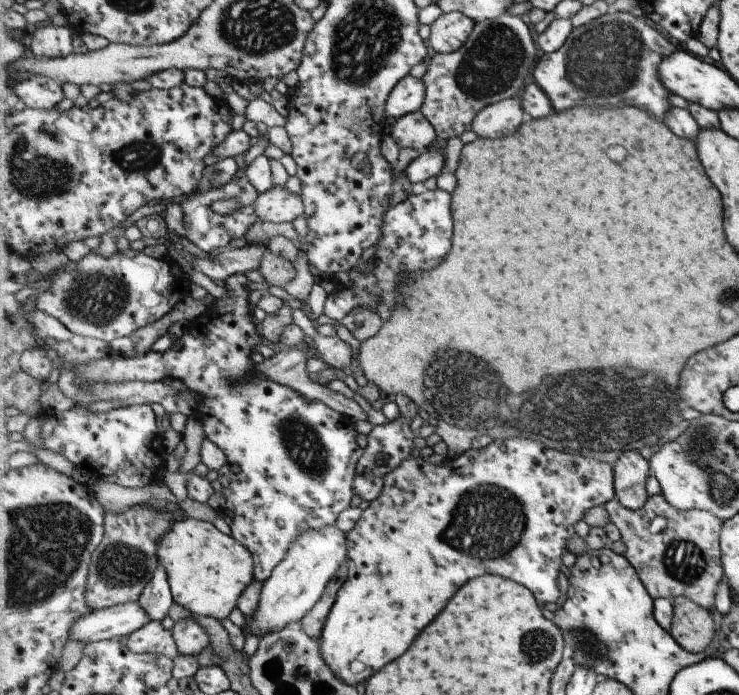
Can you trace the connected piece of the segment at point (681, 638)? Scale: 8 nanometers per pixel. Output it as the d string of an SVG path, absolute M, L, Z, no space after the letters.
M677 597L670 633L690 653L703 652L716 644L718 618L693 599Z

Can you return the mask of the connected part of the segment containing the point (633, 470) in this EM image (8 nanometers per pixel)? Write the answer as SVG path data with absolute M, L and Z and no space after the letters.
M628 451L621 455L614 467L616 497L631 510L645 506L650 497L647 494L647 478L652 468L639 451Z

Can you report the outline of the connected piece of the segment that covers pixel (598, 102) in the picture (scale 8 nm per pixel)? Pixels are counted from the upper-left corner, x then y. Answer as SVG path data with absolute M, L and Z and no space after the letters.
M613 10L574 28L559 50L543 52L533 71L533 80L551 99L557 112L573 106L637 106L663 120L673 108L669 105L672 92L661 82L659 66L677 49L675 40L646 17Z

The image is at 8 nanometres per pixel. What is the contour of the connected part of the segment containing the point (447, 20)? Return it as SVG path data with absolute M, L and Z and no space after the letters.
M453 11L442 13L431 24L429 35L432 52L452 53L463 48L476 29L476 22L469 15Z

